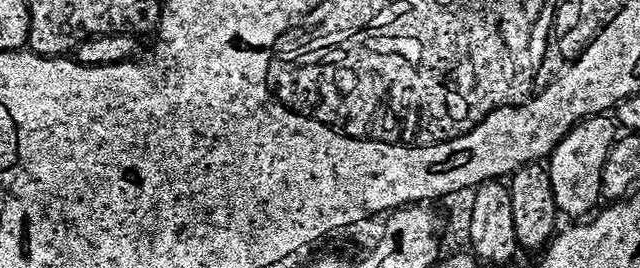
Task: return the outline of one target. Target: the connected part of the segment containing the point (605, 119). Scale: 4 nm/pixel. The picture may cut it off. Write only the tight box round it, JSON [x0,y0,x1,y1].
[547,115,619,218]

